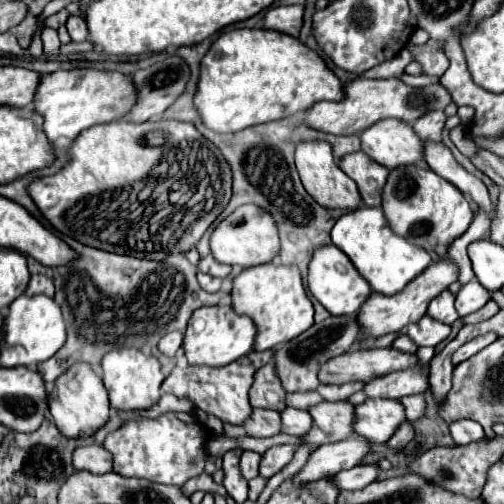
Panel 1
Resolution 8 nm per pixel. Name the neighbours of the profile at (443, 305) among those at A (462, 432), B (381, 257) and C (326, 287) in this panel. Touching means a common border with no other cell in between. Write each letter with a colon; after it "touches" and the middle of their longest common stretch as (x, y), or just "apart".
A: apart
B: apart
C: apart

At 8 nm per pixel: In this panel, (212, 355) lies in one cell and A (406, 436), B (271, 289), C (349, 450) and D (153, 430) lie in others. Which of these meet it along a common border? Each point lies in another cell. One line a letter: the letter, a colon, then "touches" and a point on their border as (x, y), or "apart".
A: apart
B: touches (249, 318)
C: apart
D: apart

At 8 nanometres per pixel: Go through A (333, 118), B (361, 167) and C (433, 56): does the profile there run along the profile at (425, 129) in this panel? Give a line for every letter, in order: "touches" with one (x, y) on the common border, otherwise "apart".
A: touches (426, 112)
B: apart
C: apart

